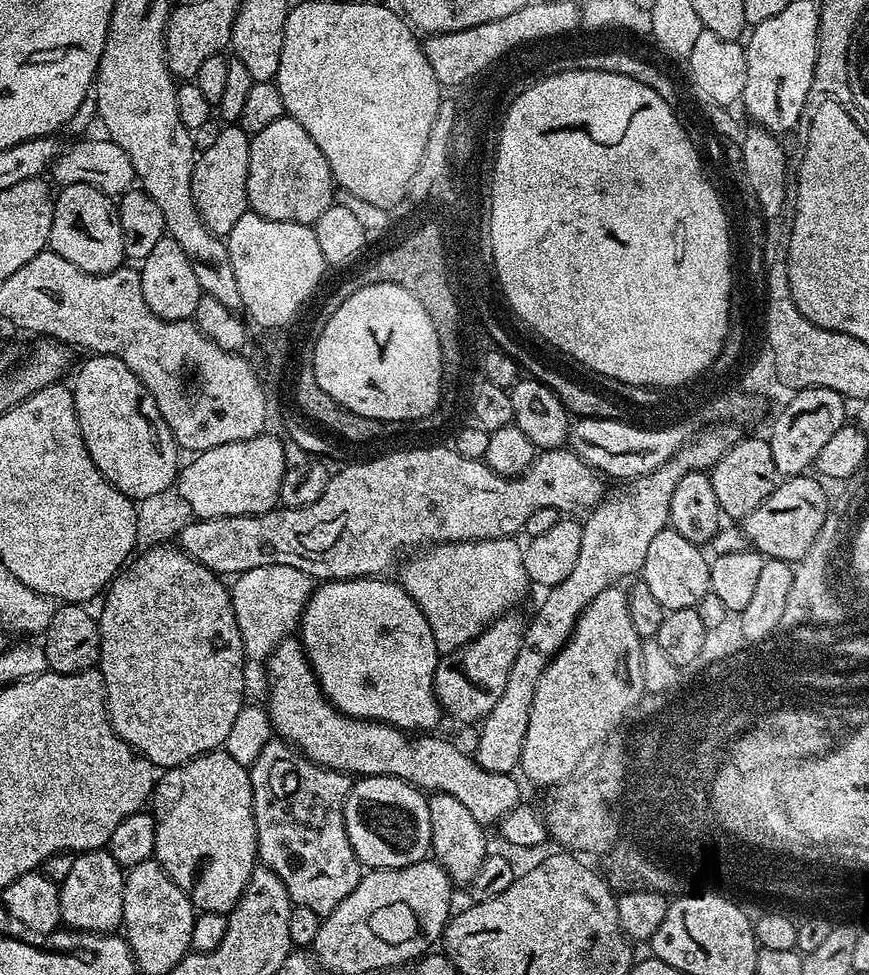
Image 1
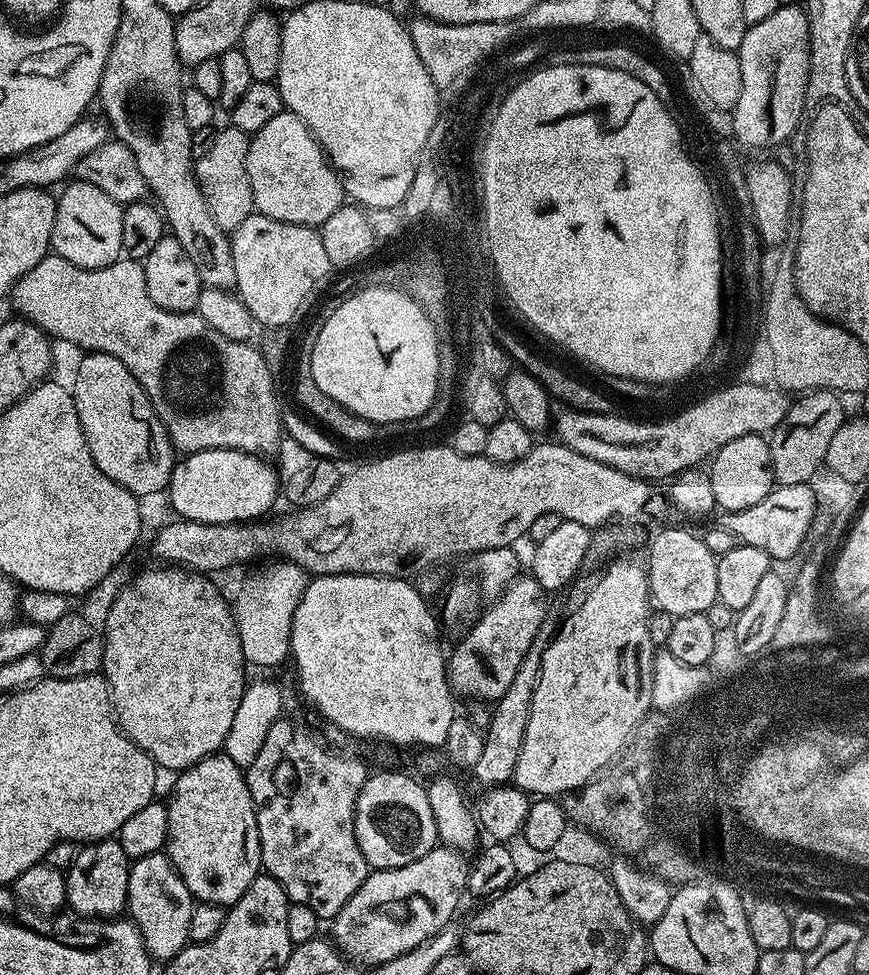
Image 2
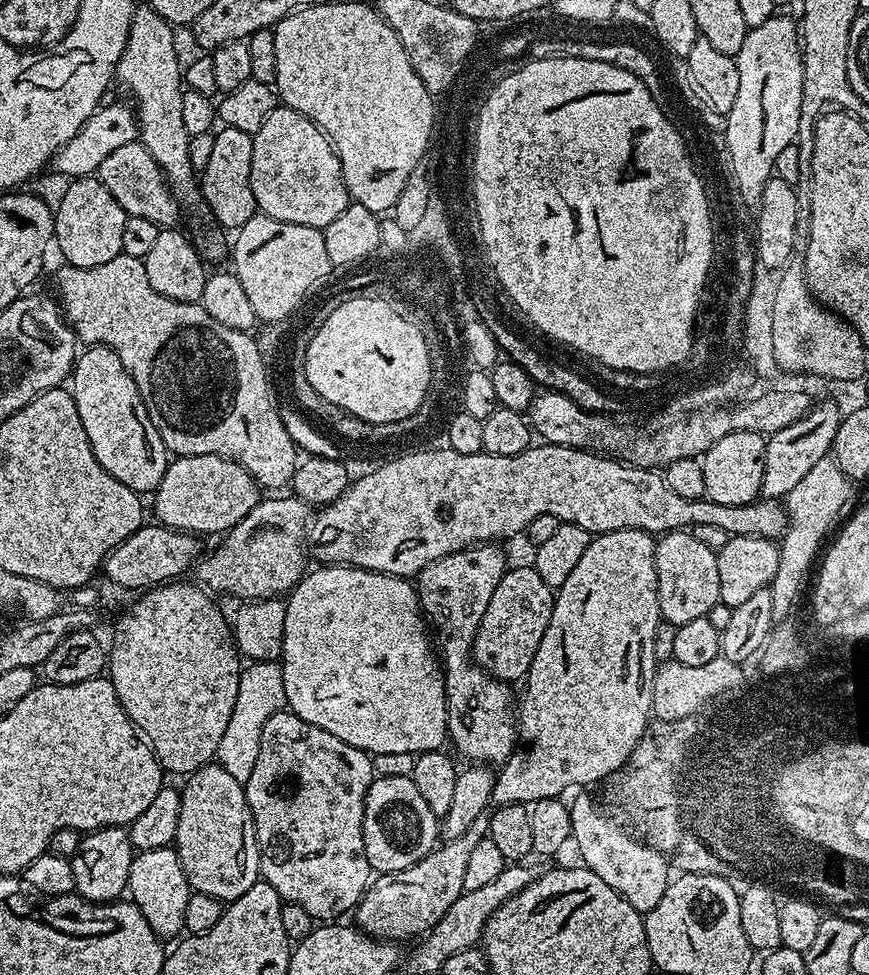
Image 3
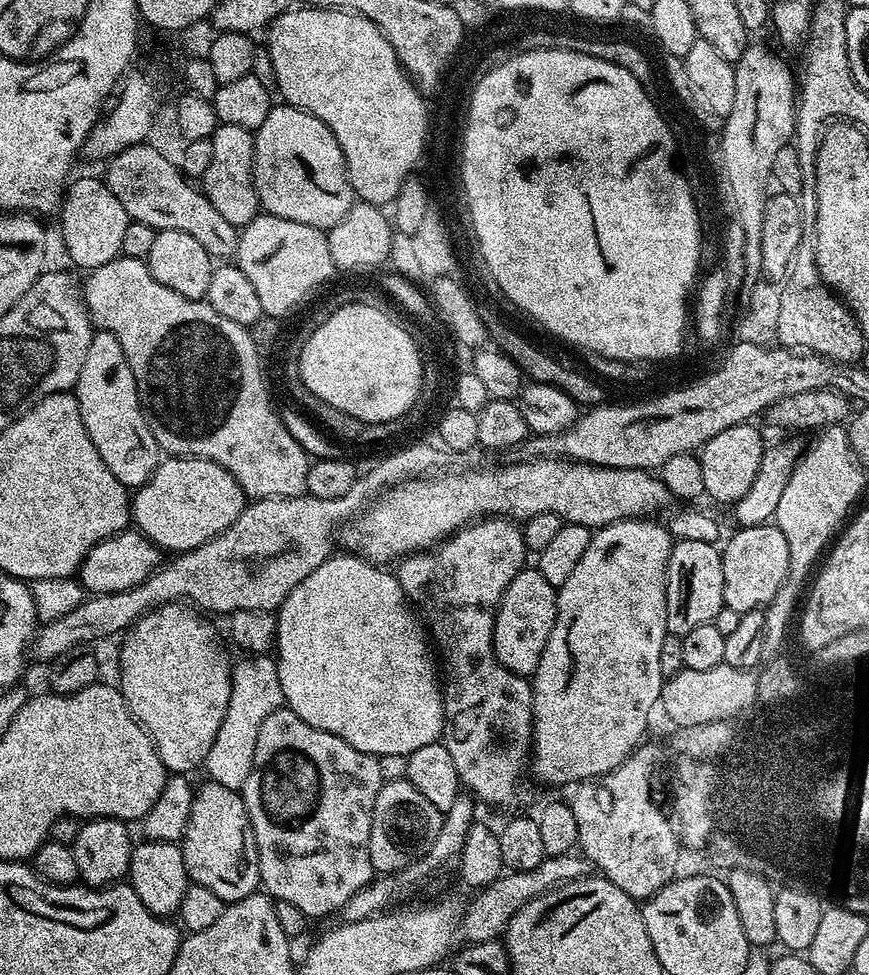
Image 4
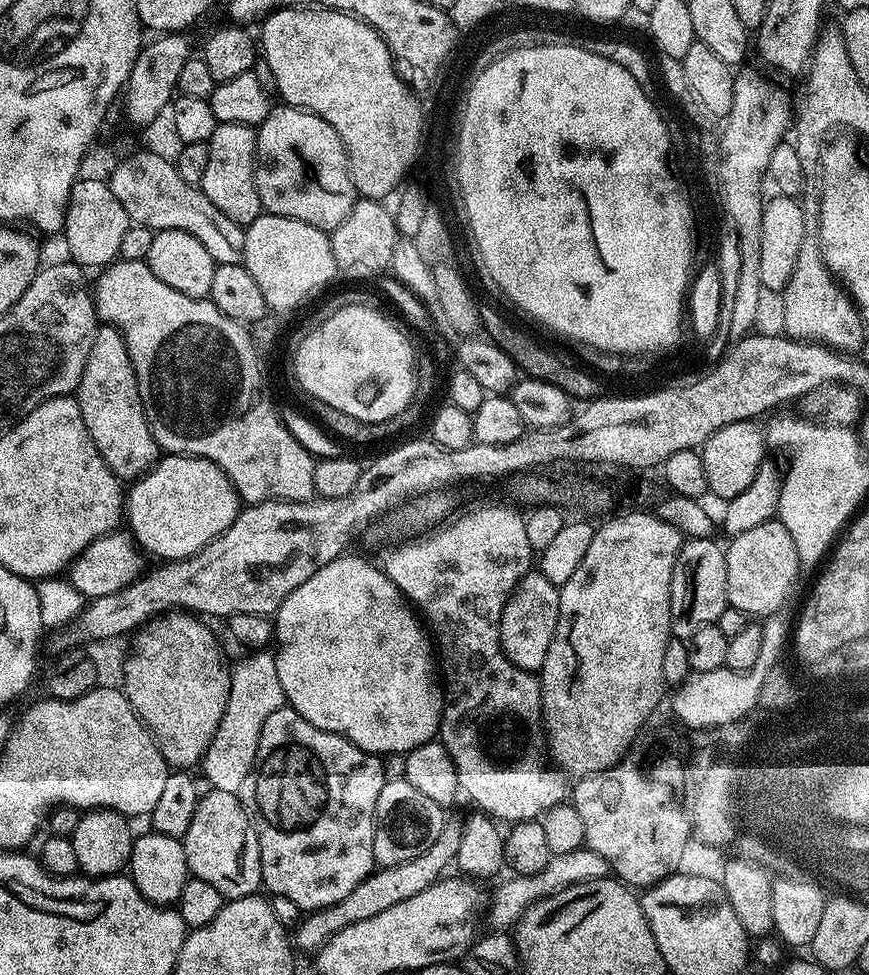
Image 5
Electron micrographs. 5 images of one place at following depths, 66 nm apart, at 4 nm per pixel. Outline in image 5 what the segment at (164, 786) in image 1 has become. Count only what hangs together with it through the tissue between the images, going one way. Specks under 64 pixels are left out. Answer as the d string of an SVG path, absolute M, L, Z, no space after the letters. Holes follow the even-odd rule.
M208 790L203 793L198 802L198 806L194 810L194 818L190 822L190 830L186 830L186 834L182 838L184 845L184 853L186 854L186 862L188 863L188 871L195 879L202 882L210 882L210 886L214 886L214 890L218 890L218 894L222 894L225 901L237 900L243 896L255 896L261 891L262 881L260 878L260 851L258 850L258 834L254 834L250 818L246 814L246 810L242 806L239 795L234 792L217 792L215 790Z

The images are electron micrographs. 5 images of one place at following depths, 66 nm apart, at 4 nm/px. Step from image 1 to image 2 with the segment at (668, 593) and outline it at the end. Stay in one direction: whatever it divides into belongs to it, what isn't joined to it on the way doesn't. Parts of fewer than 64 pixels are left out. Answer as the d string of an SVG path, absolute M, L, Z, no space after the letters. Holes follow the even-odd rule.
M664 528L652 536L648 544L648 595L661 613L668 618L686 614L707 613L716 599L716 562L718 557L704 545L699 535L684 528Z

